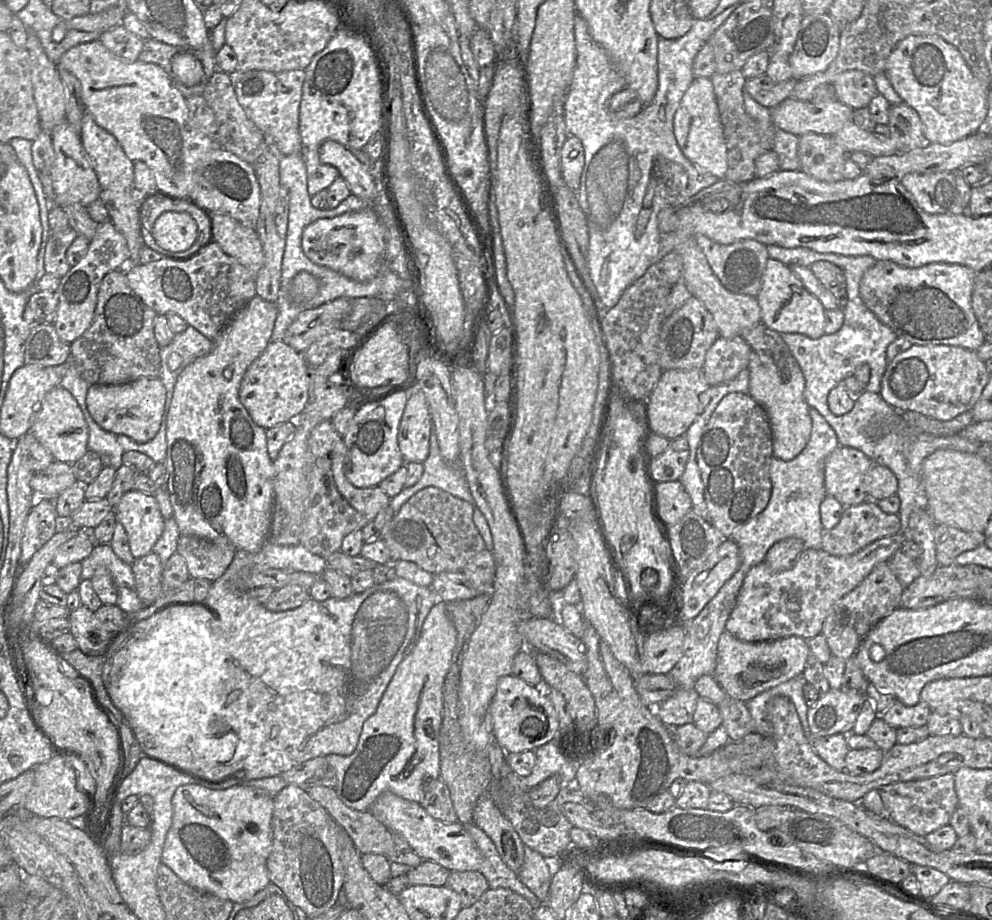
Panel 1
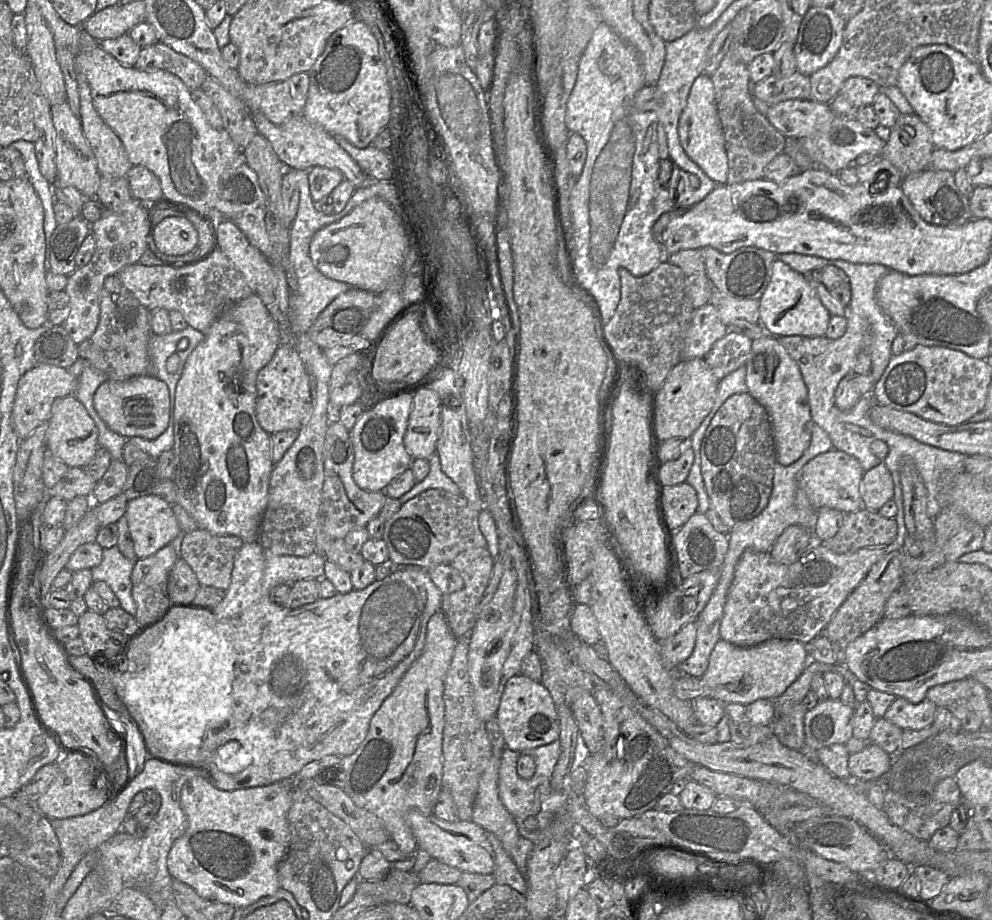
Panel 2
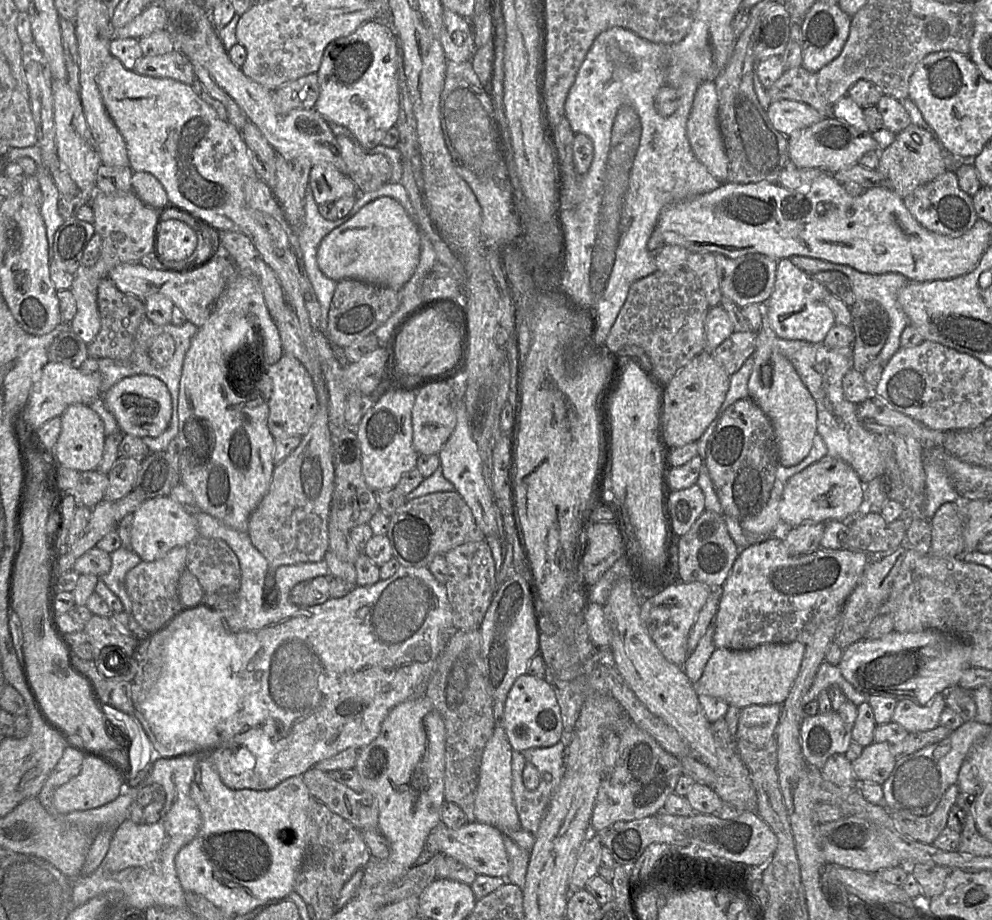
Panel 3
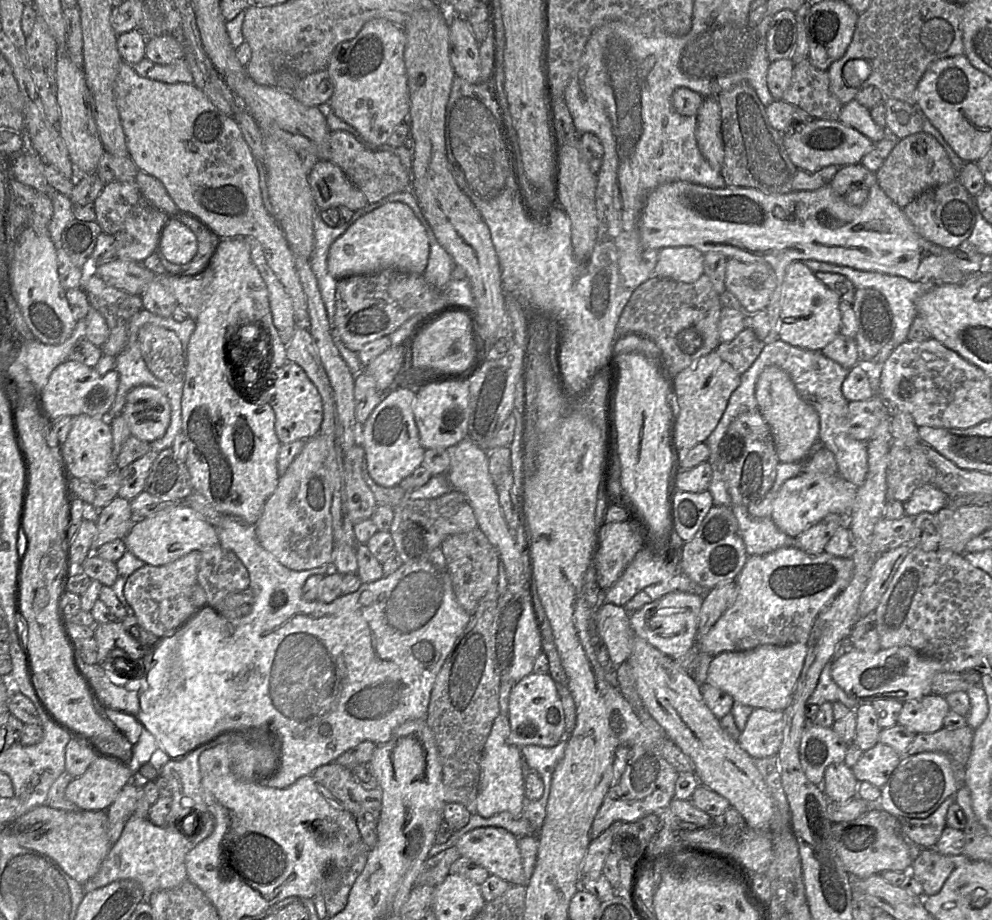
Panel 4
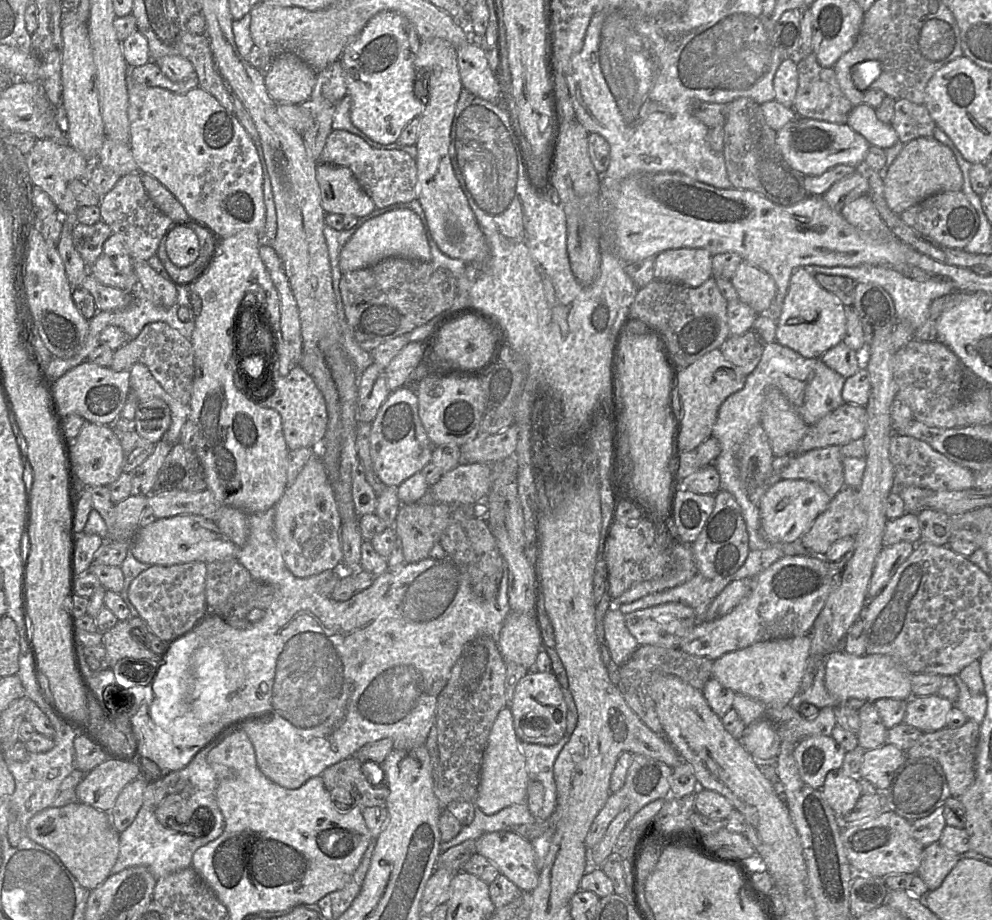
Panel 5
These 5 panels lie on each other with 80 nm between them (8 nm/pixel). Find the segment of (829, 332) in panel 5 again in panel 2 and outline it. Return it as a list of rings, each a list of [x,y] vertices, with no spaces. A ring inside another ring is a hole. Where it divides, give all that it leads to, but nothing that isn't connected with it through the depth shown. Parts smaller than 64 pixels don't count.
[[[779,259],[772,263],[769,284],[759,299],[760,323],[768,334],[813,338],[826,335],[831,314],[821,302],[808,276],[795,271]]]

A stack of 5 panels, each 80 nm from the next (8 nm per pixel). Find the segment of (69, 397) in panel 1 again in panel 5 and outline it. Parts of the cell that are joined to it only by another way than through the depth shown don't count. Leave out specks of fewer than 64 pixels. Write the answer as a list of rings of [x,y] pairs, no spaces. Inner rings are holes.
[[[85,421],[74,440],[69,440],[72,469],[83,485],[107,486],[123,472],[123,450],[119,438],[109,425]]]

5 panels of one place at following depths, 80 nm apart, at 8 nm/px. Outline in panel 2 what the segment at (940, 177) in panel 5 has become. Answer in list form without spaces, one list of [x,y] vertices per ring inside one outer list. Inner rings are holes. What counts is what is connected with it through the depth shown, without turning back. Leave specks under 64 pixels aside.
[[[900,113],[894,126],[890,128],[890,137],[880,157],[891,162],[903,176],[906,176],[929,169],[934,149],[932,133],[923,120],[916,113],[910,115]]]

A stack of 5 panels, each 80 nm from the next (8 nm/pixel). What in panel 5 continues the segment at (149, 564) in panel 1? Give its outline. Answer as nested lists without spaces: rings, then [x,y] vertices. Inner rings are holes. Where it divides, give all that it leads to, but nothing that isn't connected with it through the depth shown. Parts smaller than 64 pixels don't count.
[[[204,562],[151,565],[130,583],[128,597],[156,636],[166,642],[173,641],[191,631],[208,613],[205,581]]]

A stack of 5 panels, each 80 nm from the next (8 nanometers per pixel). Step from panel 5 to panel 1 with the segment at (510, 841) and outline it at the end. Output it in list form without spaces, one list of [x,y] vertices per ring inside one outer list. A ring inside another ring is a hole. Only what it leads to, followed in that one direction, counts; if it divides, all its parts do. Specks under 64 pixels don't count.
[[[385,791],[372,804],[369,811],[394,834],[404,837],[418,856],[431,860],[450,871],[478,871],[482,855],[475,842],[460,822],[446,823],[433,818],[420,803],[405,800]]]

